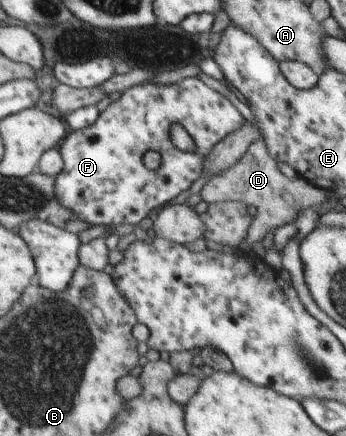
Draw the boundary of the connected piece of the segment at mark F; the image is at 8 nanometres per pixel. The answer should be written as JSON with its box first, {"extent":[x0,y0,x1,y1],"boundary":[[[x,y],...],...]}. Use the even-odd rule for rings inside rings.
{"extent":[54,78,246,230],"boundary":[[[186,78],[182,81],[169,84],[157,84],[154,82],[144,82],[143,84],[132,86],[126,91],[123,91],[119,96],[113,98],[111,104],[93,121],[92,125],[88,127],[72,130],[71,133],[66,134],[66,137],[58,145],[59,154],[63,159],[63,166],[60,170],[60,173],[57,173],[54,177],[55,179],[55,198],[56,201],[59,201],[59,204],[62,207],[65,207],[67,210],[70,210],[73,215],[78,220],[86,221],[90,227],[94,225],[104,225],[109,230],[115,225],[122,225],[122,223],[128,223],[128,225],[138,225],[144,217],[150,216],[154,211],[158,211],[162,206],[170,204],[172,201],[180,200],[184,198],[187,194],[188,189],[194,181],[196,181],[203,174],[203,164],[205,163],[205,158],[211,151],[211,149],[219,142],[222,141],[228,134],[231,134],[233,131],[239,130],[240,126],[243,126],[243,123],[246,122],[242,118],[242,115],[231,105],[230,101],[227,101],[222,95],[216,91],[210,89],[202,80],[199,78]],[[178,123],[182,125],[184,129],[188,132],[188,135],[192,138],[196,148],[194,151],[180,151],[170,140],[170,127]],[[146,151],[157,151],[161,155],[161,166],[156,171],[151,171],[144,166],[144,153]]]}

